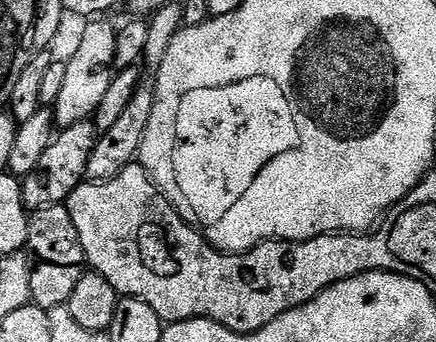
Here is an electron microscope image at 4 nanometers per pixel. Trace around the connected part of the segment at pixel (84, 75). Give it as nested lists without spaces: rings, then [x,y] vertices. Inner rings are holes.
[[[97,18],[81,32],[81,41],[73,52],[73,57],[65,60],[67,74],[63,77],[63,87],[59,90],[59,98],[51,105],[53,118],[58,129],[70,128],[84,120],[93,120],[99,110],[99,102],[107,95],[107,86],[111,86],[115,75],[115,44],[117,42],[118,29],[112,28],[105,18]]]

